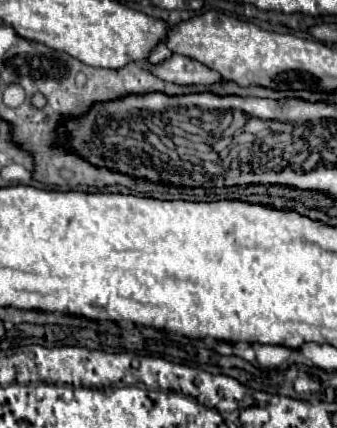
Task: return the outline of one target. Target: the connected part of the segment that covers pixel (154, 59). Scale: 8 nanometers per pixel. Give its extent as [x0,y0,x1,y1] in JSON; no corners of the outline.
[148,44,172,64]

